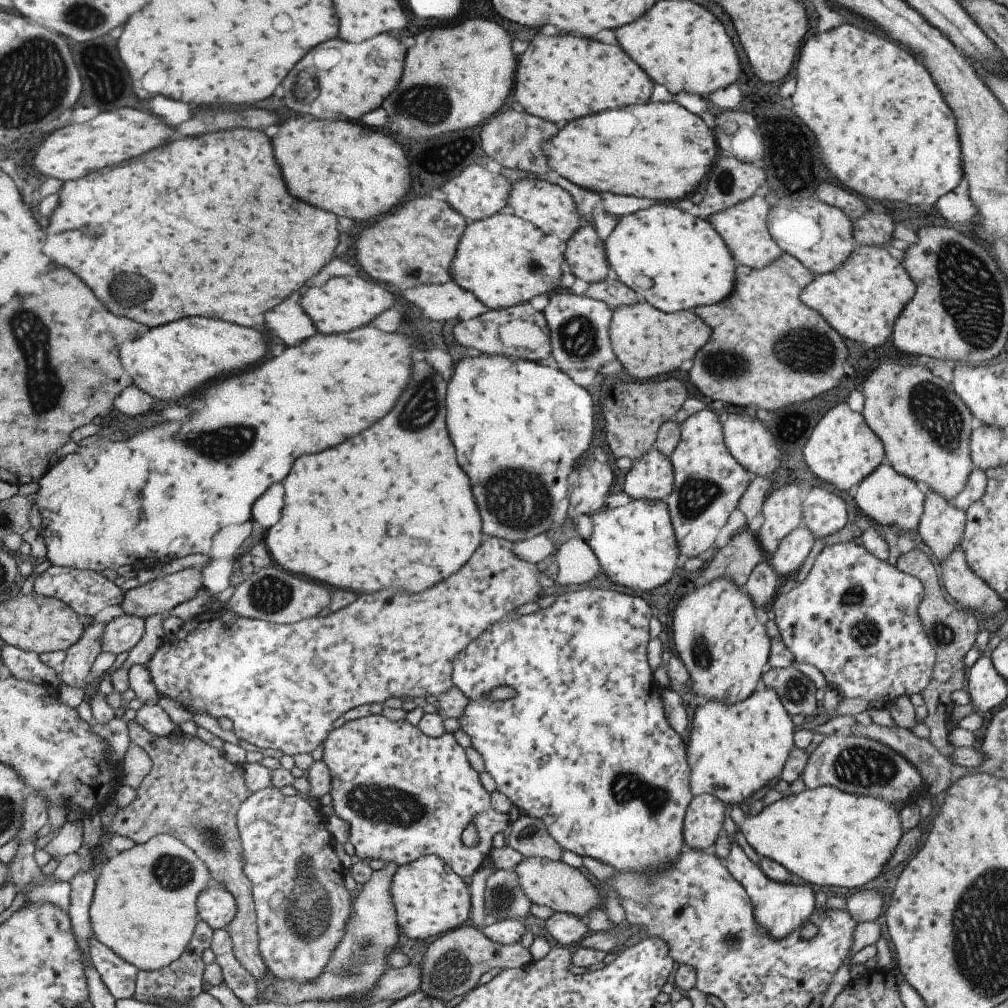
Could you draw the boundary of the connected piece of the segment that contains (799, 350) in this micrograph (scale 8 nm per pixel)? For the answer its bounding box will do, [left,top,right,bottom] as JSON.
[688,252,847,414]

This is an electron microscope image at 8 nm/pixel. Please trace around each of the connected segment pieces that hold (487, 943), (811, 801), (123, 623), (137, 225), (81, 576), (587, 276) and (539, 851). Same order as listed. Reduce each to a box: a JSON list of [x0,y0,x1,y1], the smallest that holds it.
[[420,924,531,1001],[728,785,902,891],[103,615,144,654],[45,130,337,329],[32,566,126,617],[564,220,610,284],[505,814,562,861]]

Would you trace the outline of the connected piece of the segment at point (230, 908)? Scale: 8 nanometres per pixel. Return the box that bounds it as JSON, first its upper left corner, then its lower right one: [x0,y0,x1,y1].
[197,882,236,931]

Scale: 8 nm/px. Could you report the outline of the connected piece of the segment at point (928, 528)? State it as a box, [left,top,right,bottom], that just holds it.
[916,490,965,561]

